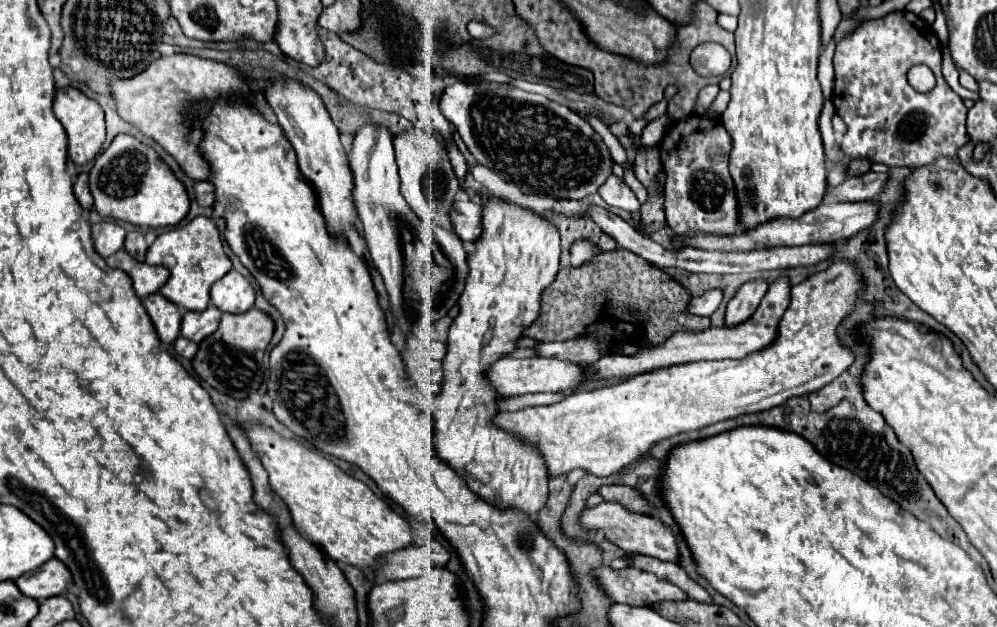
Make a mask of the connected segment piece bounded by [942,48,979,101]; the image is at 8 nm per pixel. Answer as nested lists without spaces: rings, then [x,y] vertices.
[[[946,48],[942,49],[942,74],[948,85],[963,99],[978,100],[977,92],[970,91],[961,86],[959,83],[959,73],[955,68],[951,58],[950,51]]]

